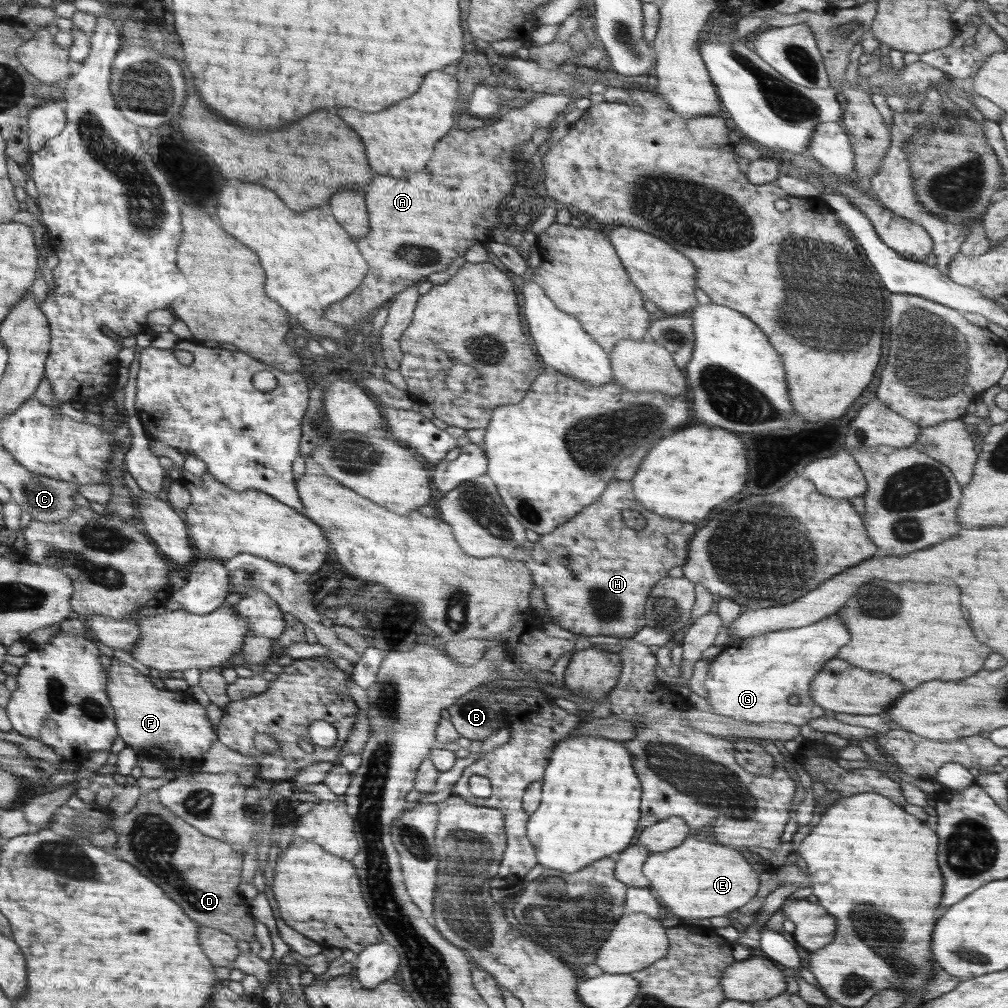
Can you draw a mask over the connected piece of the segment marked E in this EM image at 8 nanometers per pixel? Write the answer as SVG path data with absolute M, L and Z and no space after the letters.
M688 836L678 848L650 854L642 872L650 881L649 887L656 890L658 898L666 902L676 916L682 916L681 920L724 916L736 908L742 908L754 898L760 884L758 874L740 852L728 846L694 840L694 836Z

